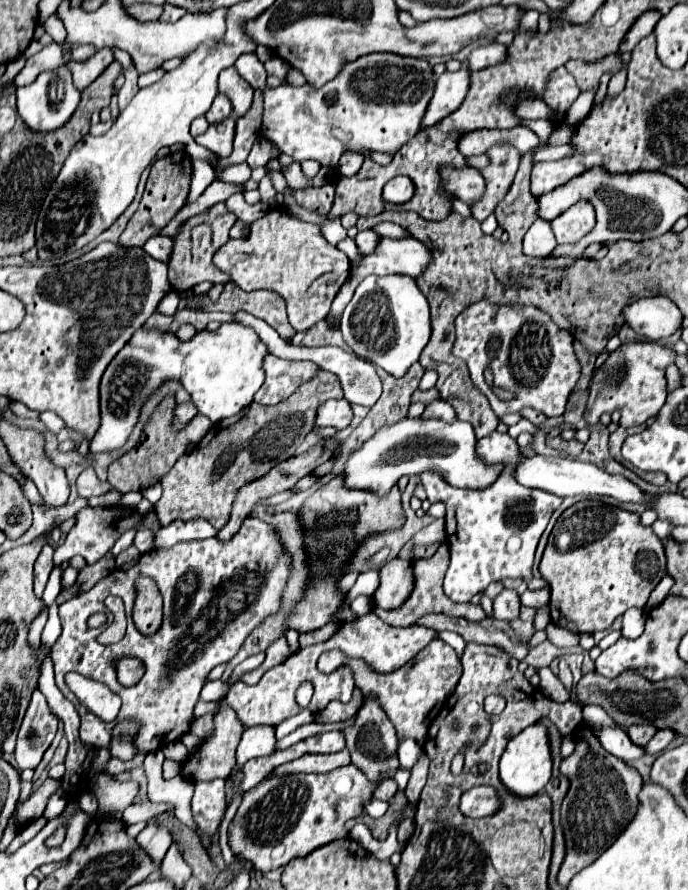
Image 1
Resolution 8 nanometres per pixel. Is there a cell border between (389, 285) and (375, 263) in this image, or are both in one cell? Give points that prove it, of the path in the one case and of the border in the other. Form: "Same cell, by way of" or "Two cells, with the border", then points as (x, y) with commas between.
Two cells, with the border (340, 320), (345, 307), (353, 298), (355, 289), (365, 277), (372, 274), (378, 276), (399, 274), (408, 275), (416, 280)

